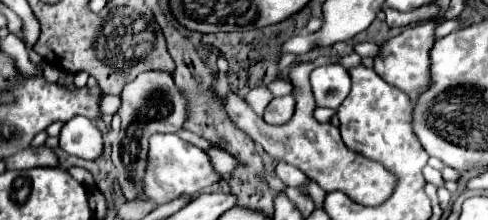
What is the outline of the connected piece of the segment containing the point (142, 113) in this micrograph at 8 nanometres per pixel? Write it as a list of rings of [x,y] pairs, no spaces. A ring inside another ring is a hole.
[[[145,71],[133,83],[127,83],[121,91],[121,117],[119,137],[113,141],[113,165],[117,167],[117,181],[125,199],[141,195],[141,173],[145,173],[147,161],[147,139],[153,133],[177,133],[189,119],[187,97],[177,89],[173,75],[165,71]]]

